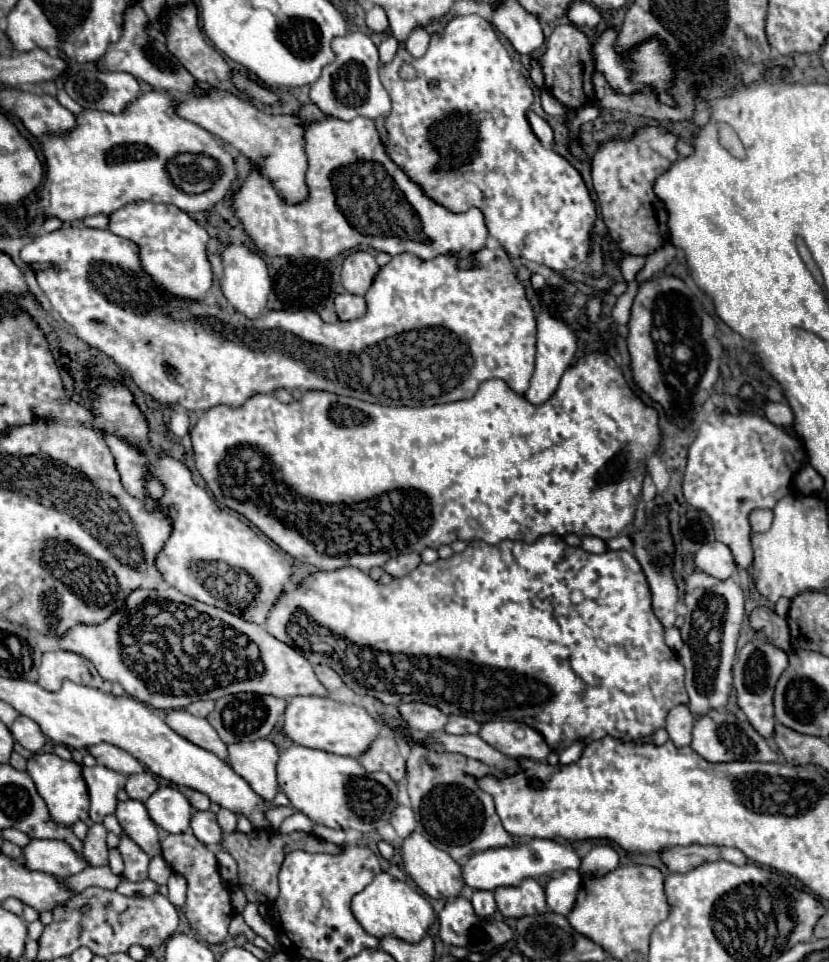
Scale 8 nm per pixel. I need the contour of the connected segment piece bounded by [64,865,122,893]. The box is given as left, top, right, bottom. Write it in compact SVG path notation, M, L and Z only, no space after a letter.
M88 867L78 875L72 875L70 879L64 879L74 891L84 891L86 887L104 887L104 889L116 889L122 881L122 875L114 875L110 867Z

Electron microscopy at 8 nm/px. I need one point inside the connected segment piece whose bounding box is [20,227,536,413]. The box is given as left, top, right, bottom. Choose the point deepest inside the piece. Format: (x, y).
(432, 332)

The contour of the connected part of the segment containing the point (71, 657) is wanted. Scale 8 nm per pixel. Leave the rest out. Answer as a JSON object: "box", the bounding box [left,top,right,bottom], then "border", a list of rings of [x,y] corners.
{"box":[38,651,110,693],"border":[[[50,651],[44,653],[40,669],[38,669],[38,685],[46,691],[58,691],[62,687],[62,679],[70,679],[78,685],[96,687],[104,693],[110,693],[110,681],[102,679],[96,667],[82,655],[72,651]]]}

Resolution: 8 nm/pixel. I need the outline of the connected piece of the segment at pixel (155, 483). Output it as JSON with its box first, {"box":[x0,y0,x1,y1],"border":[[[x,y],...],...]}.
{"box":[146,477,164,501],"border":[[[146,477],[146,491],[148,491],[148,495],[150,495],[154,501],[160,501],[160,497],[164,495],[162,483],[160,483],[158,479],[154,479],[154,477]]]}

